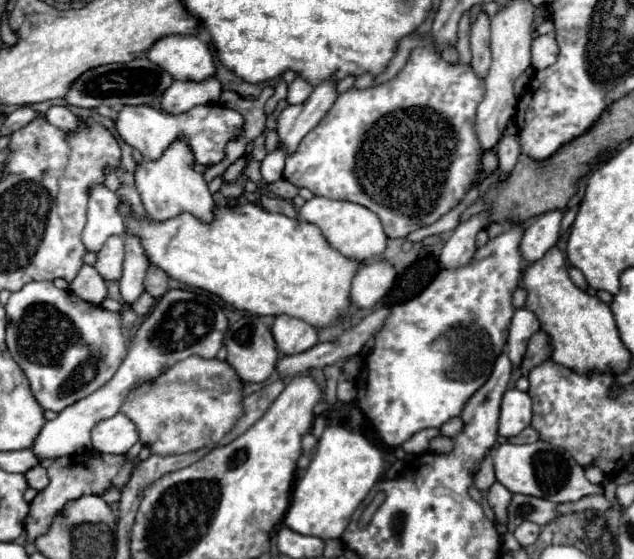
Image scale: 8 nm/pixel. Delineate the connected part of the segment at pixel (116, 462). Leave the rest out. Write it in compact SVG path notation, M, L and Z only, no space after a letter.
M83 453L83 461L77 457L55 459L55 463L47 469L49 471L49 485L37 493L37 497L31 503L31 511L25 519L25 531L27 531L29 539L35 541L39 535L47 533L53 517L65 507L67 501L73 501L81 495L101 495L109 485L115 485L117 489L121 489L125 485L125 481L129 479L133 465L135 465L135 461L127 461L121 455L91 457L91 453Z

